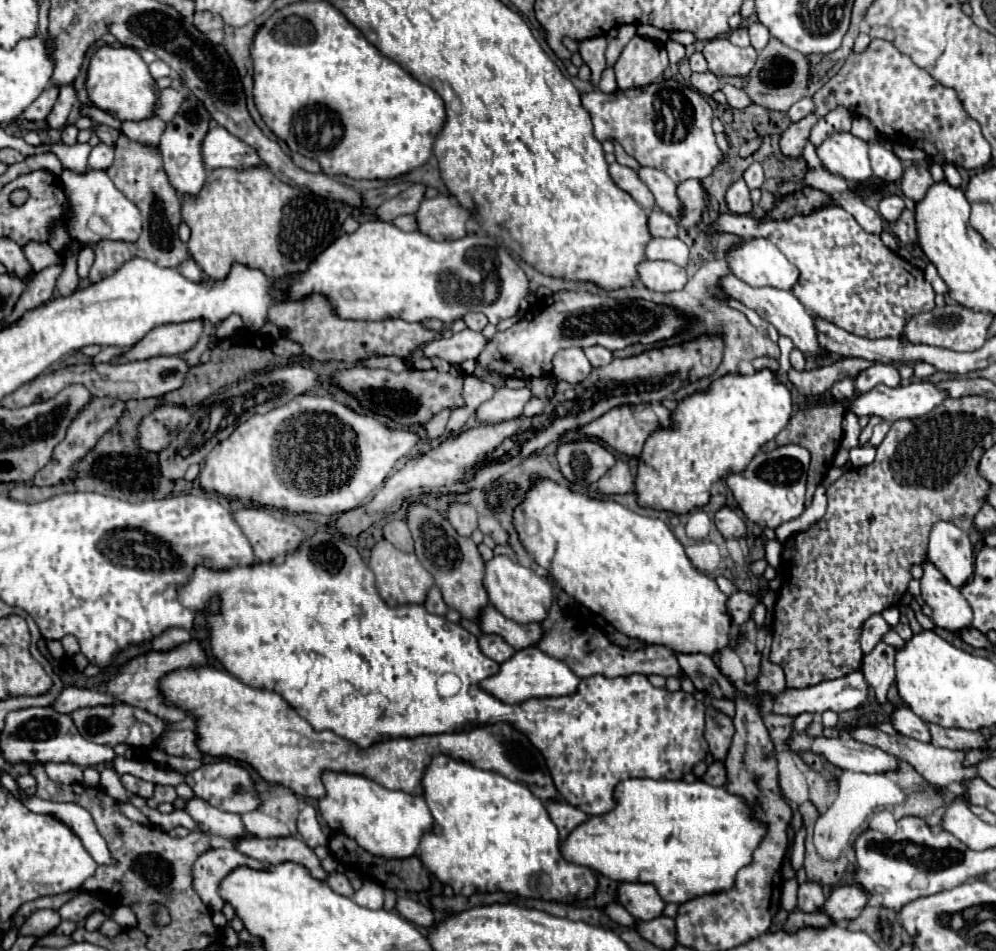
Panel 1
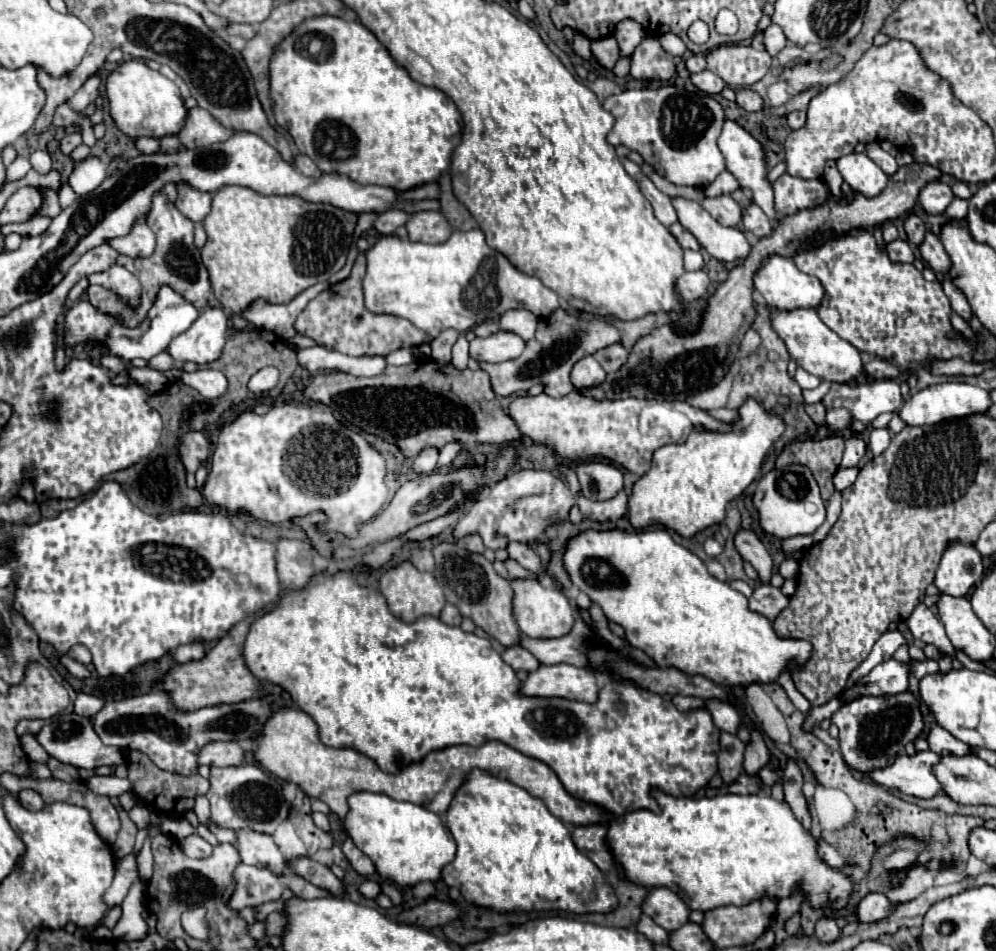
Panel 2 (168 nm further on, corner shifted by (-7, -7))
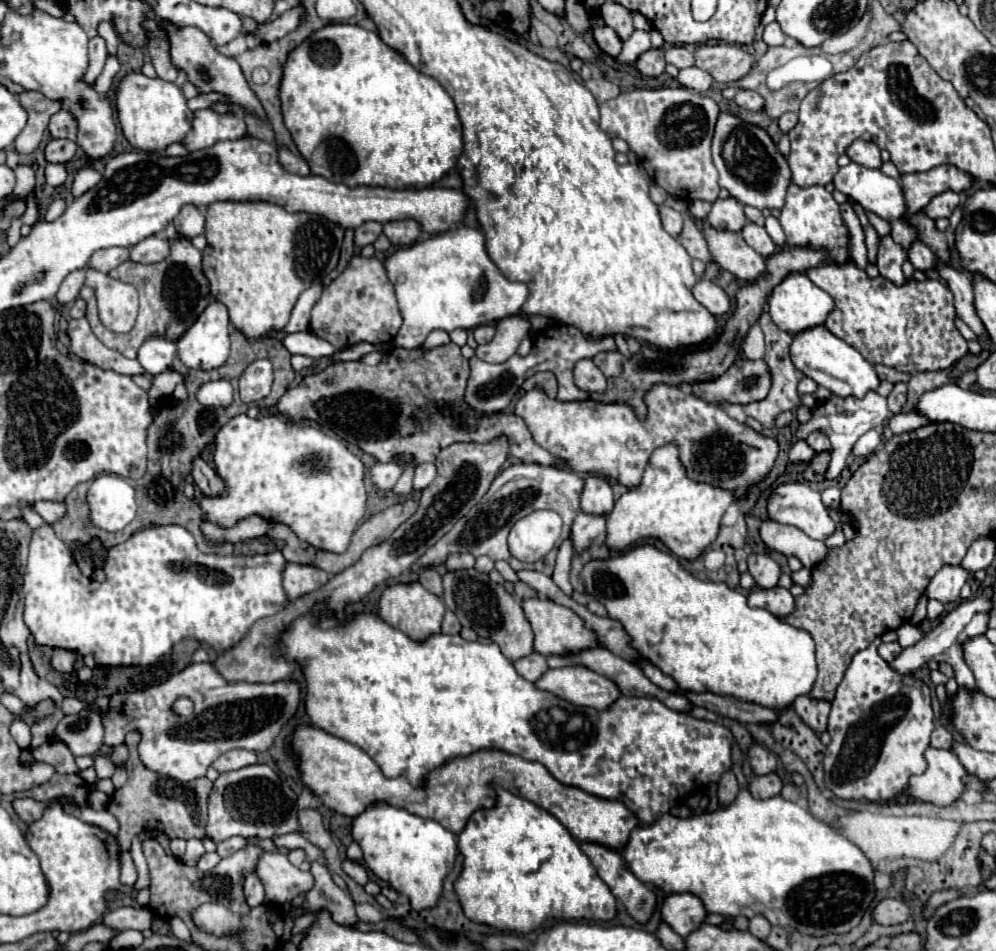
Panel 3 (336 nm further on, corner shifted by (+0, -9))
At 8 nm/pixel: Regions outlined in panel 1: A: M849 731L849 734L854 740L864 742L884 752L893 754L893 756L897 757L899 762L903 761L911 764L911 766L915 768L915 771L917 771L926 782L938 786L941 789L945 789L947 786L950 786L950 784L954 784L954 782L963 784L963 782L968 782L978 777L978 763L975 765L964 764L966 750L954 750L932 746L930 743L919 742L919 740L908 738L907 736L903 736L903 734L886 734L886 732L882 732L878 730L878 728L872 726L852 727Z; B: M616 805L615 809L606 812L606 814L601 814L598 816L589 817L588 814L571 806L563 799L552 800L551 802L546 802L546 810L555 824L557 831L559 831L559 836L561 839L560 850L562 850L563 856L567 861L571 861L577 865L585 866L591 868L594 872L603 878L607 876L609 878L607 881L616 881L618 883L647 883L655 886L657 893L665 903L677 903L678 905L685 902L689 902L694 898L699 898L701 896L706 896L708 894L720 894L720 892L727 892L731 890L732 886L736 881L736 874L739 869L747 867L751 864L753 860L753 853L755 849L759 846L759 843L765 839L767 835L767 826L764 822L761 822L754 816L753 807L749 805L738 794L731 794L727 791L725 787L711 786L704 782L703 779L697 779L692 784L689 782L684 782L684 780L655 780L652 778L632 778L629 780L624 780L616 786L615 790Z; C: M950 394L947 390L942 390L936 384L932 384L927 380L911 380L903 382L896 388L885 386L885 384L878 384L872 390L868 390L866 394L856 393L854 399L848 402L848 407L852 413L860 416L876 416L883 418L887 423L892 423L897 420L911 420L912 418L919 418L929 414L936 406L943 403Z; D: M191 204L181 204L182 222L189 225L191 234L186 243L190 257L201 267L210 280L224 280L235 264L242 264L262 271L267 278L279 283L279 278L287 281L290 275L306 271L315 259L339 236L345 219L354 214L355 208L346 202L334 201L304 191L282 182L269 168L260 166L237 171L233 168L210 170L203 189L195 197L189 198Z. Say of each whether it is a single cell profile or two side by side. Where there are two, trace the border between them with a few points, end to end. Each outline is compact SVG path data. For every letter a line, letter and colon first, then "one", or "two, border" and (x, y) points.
A: one
B: two, border (590, 817), (579, 824), (561, 841)
C: one
D: one

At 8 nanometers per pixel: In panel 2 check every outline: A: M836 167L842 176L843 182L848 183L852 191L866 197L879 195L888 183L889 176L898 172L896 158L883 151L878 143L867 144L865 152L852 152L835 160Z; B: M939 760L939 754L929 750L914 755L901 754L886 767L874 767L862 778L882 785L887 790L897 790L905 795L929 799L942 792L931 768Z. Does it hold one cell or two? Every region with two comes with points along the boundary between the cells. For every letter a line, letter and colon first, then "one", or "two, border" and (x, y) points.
A: two, border (865, 151), (865, 154), (888, 176)
B: one

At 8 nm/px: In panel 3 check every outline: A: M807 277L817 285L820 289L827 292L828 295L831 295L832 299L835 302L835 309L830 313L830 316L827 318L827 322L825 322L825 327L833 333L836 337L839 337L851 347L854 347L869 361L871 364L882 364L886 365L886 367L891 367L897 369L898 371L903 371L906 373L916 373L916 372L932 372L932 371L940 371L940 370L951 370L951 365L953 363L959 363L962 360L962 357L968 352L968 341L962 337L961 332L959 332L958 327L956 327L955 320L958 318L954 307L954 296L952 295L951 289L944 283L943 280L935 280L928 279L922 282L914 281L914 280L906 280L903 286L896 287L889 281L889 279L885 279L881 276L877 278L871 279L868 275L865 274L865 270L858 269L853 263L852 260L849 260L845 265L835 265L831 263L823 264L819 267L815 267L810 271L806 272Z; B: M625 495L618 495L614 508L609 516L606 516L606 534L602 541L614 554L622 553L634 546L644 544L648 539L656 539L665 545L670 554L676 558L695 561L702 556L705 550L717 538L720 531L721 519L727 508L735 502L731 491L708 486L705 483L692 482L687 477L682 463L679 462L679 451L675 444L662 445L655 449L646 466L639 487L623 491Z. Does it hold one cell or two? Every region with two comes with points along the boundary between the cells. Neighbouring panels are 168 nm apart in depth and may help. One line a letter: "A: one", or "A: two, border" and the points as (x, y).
A: one
B: one

